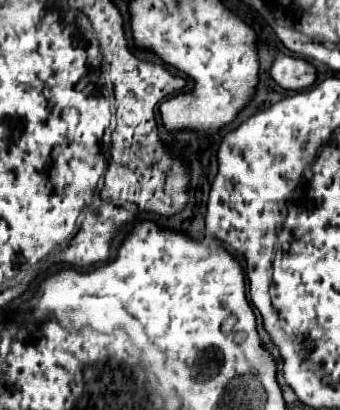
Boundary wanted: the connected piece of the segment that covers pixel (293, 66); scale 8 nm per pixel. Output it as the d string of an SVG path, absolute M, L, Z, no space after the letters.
M278 56L272 62L270 76L284 90L302 90L316 80L316 68L302 58Z

